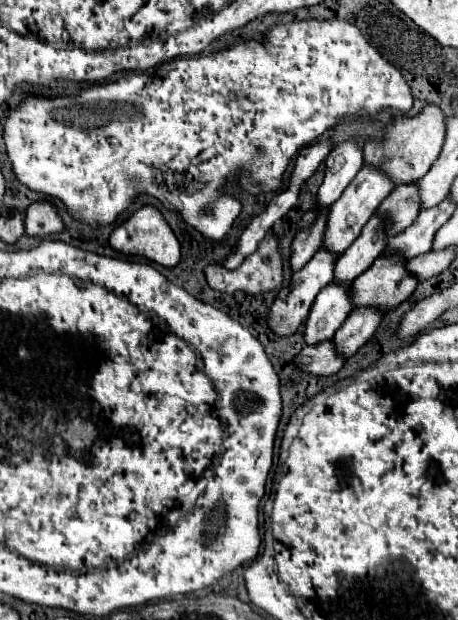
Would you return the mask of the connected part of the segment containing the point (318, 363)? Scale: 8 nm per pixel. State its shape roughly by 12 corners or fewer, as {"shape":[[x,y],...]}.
{"shape":[[331,339],[303,347],[295,365],[311,375],[333,375],[345,359]]}

